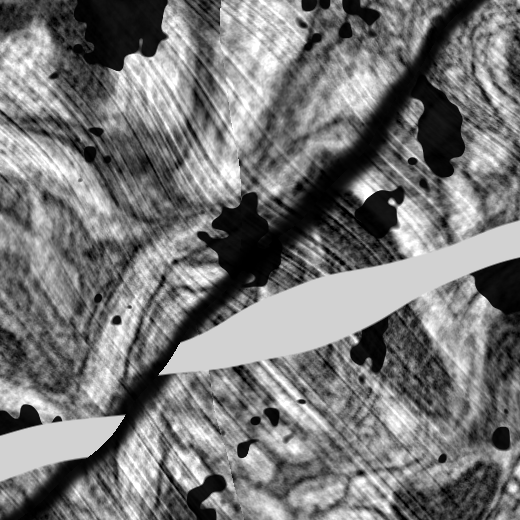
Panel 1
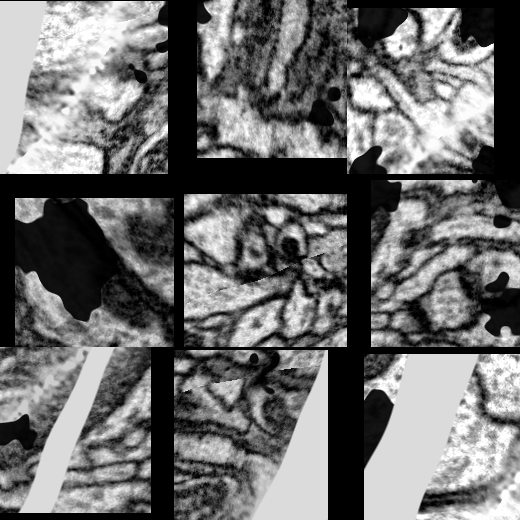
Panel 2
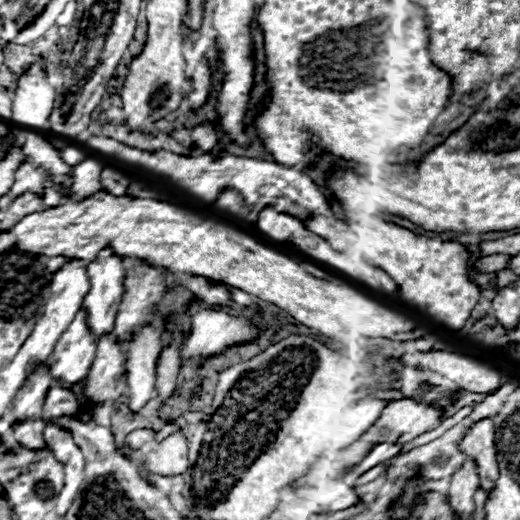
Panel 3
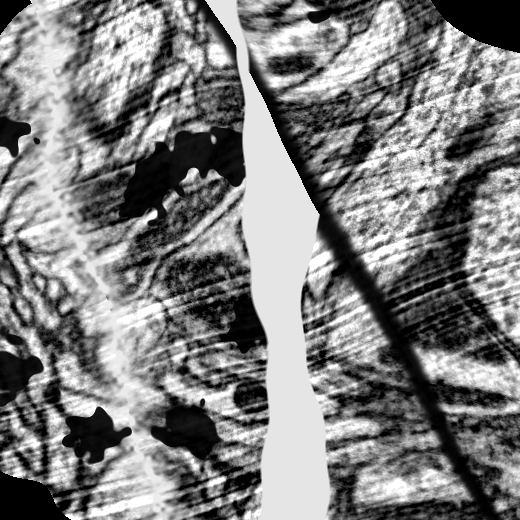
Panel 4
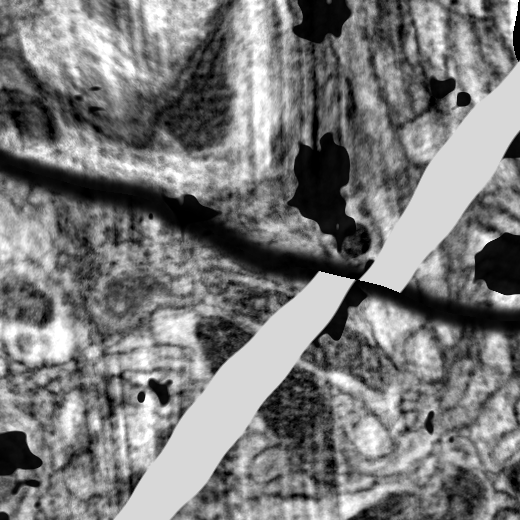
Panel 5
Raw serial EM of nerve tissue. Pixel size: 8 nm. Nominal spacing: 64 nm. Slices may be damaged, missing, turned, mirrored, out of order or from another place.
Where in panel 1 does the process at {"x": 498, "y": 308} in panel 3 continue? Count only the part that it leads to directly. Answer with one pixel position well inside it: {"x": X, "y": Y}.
{"x": 392, "y": 20}

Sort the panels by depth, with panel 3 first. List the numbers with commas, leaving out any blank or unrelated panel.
3, 1, 2, 5, 4

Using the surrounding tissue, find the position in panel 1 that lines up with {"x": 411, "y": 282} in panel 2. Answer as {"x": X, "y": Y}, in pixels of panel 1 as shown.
{"x": 453, "y": 216}

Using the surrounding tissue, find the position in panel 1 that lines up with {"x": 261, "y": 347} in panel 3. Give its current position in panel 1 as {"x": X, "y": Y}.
{"x": 309, "y": 247}

